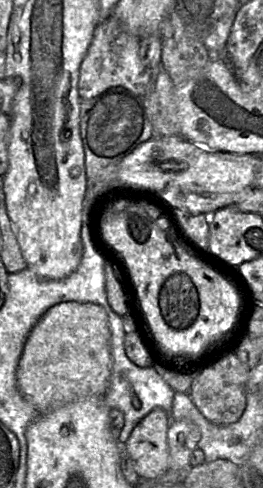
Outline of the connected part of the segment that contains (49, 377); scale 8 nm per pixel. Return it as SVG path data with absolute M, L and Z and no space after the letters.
M69 301L59 303L51 307L34 326L26 341L16 372L17 385L20 393L23 395L28 403L30 403L35 409L37 409L38 416L64 406L72 405L73 403L86 398L102 398L109 388L110 377L112 373L112 356L110 342L111 330L109 326L108 316L105 309L101 305L95 303L79 303Z

